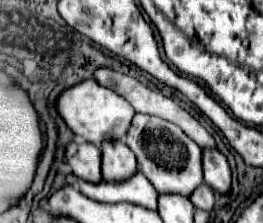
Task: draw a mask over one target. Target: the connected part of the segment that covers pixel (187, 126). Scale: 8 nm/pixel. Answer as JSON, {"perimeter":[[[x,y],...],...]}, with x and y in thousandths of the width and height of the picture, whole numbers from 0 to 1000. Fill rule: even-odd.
{"perimeter":[[[373,305],[373,314],[357,323],[357,350],[365,350],[373,377],[388,377],[388,386],[433,404],[441,422],[464,422],[464,430],[510,475],[517,502],[548,502],[548,511],[601,520],[601,529],[624,529],[624,538],[639,538],[639,547],[662,547],[669,565],[684,565],[684,574],[692,574],[753,655],[768,655],[768,664],[783,664],[783,655],[821,655],[821,646],[814,646],[814,619],[776,583],[776,565],[768,565],[738,520],[722,520],[700,484],[684,484],[654,439],[639,439],[639,430],[624,430],[624,422],[601,422],[601,413],[570,404],[563,386],[548,386],[540,368],[525,368],[517,350],[479,341],[479,332],[464,332],[464,323],[441,323],[441,314],[418,314],[418,305]]]}

